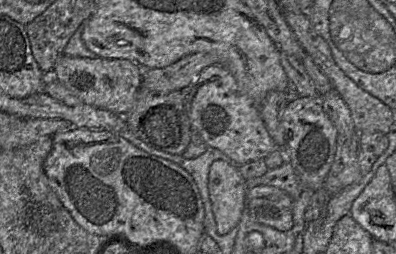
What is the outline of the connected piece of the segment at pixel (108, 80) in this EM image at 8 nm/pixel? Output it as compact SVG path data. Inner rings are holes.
M61 55L53 68L53 76L84 104L126 116L133 108L135 95L142 86L140 67L126 59L82 58Z

